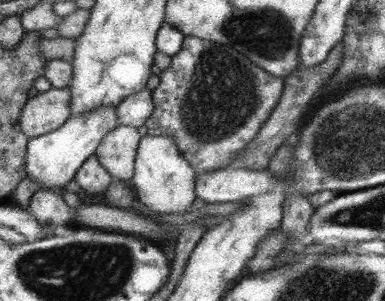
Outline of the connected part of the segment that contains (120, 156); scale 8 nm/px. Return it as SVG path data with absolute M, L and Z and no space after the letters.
M117 125L99 143L95 156L98 163L112 176L129 181L134 174L134 161L139 145L137 127Z

